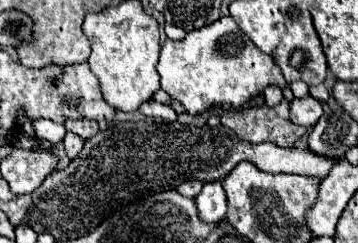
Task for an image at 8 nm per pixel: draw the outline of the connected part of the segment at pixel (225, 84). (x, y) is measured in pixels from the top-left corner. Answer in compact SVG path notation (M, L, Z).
M231 16L219 18L217 22L213 22L209 26L193 30L183 40L167 38L161 48L161 58L159 58L157 70L161 76L161 88L165 92L169 92L173 98L177 98L179 102L183 102L183 106L187 108L187 114L201 114L211 106L239 108L245 102L249 102L253 96L259 96L265 90L265 86L269 86L269 84L283 86L285 84L285 78L283 78L281 70L277 70L273 58L263 54L251 42L251 38L235 24L235 20Z

